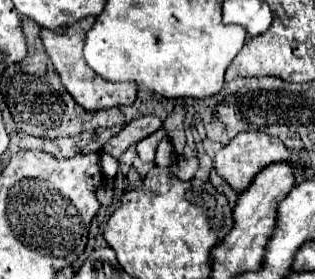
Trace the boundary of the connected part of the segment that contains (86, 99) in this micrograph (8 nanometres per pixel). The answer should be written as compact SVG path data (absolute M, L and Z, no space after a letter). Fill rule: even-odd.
M87 16L87 18L71 24L71 28L63 28L63 32L51 32L51 30L43 28L41 30L41 40L43 40L45 52L49 54L49 58L53 62L53 68L61 76L61 82L67 88L67 92L85 110L103 110L103 108L113 108L113 106L129 106L129 104L135 102L137 84L135 82L107 82L101 76L97 76L87 66L87 62L83 58L85 32L93 26L93 22L95 22L95 18L93 16ZM85 22L87 22L87 26L85 26Z

